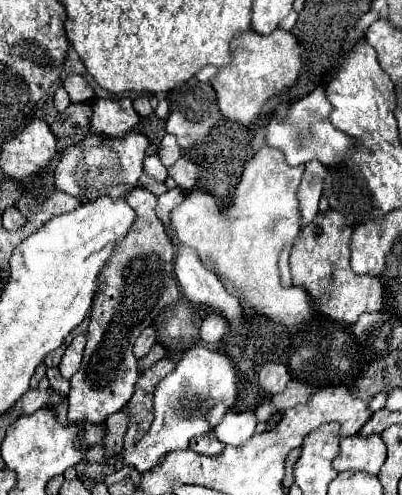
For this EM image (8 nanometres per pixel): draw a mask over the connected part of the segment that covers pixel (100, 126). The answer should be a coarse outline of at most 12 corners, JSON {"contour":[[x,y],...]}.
{"contour":[[97,99],[91,131],[123,137],[139,123],[131,99]]}

